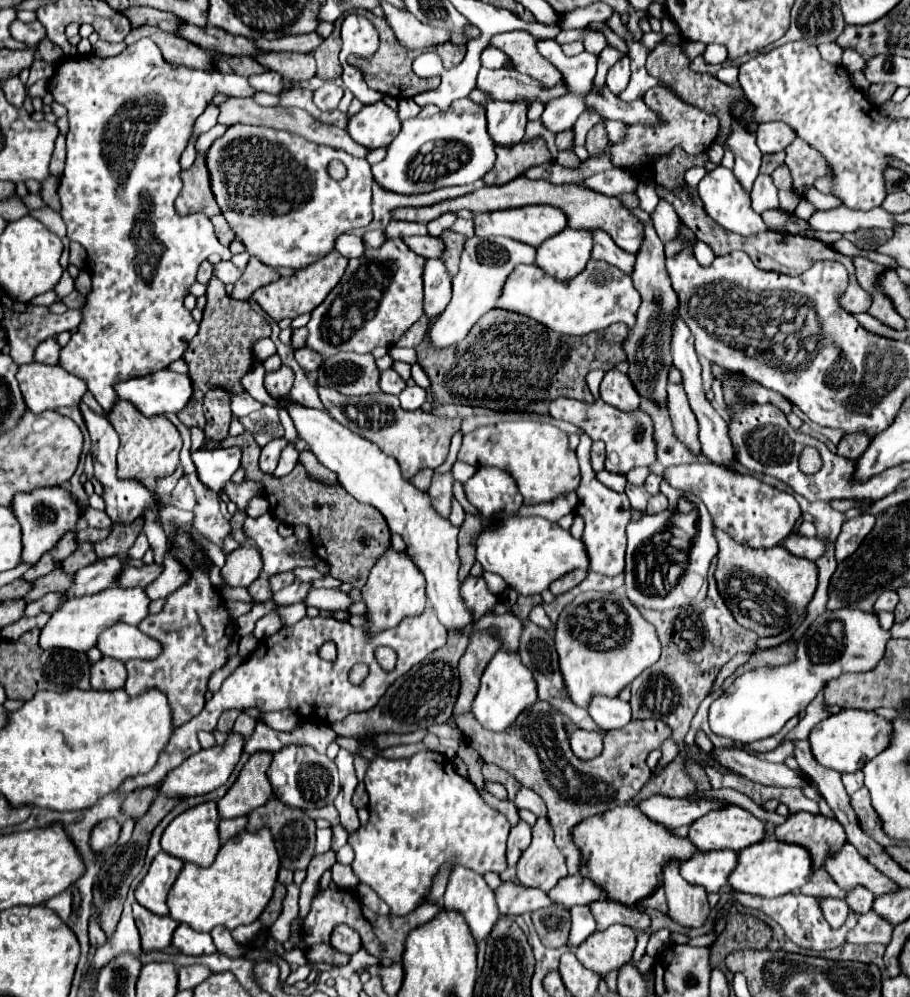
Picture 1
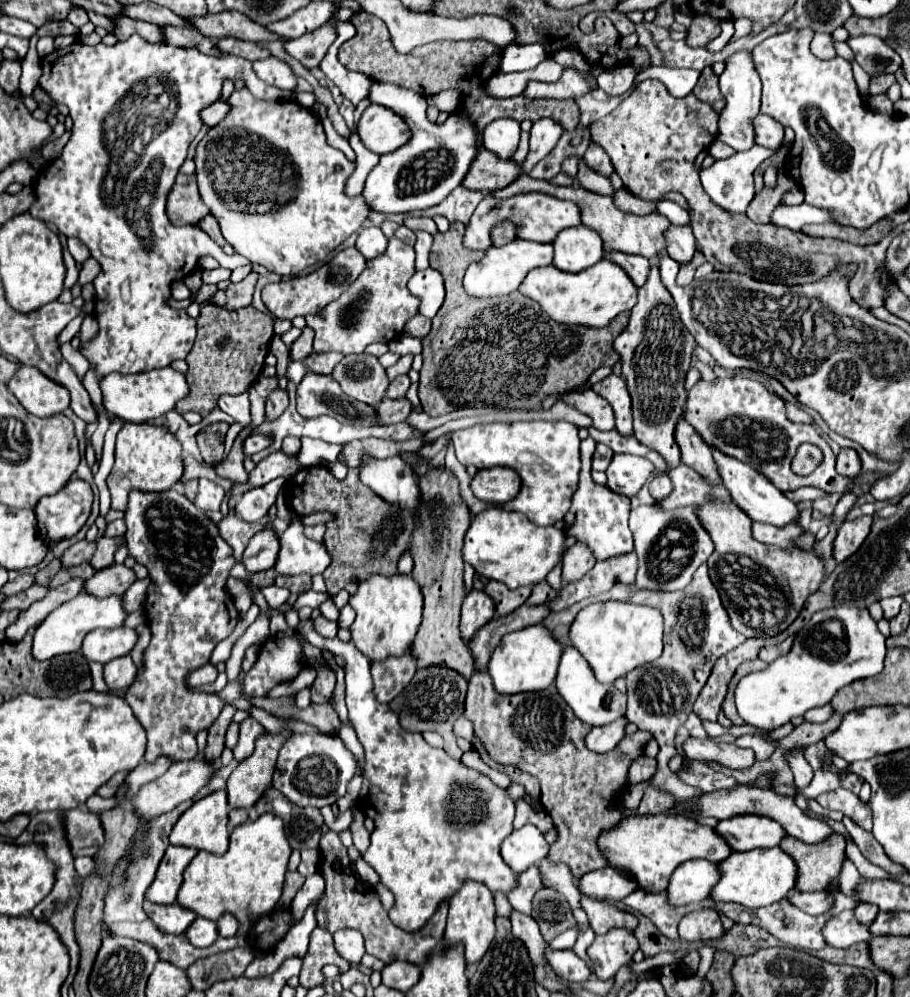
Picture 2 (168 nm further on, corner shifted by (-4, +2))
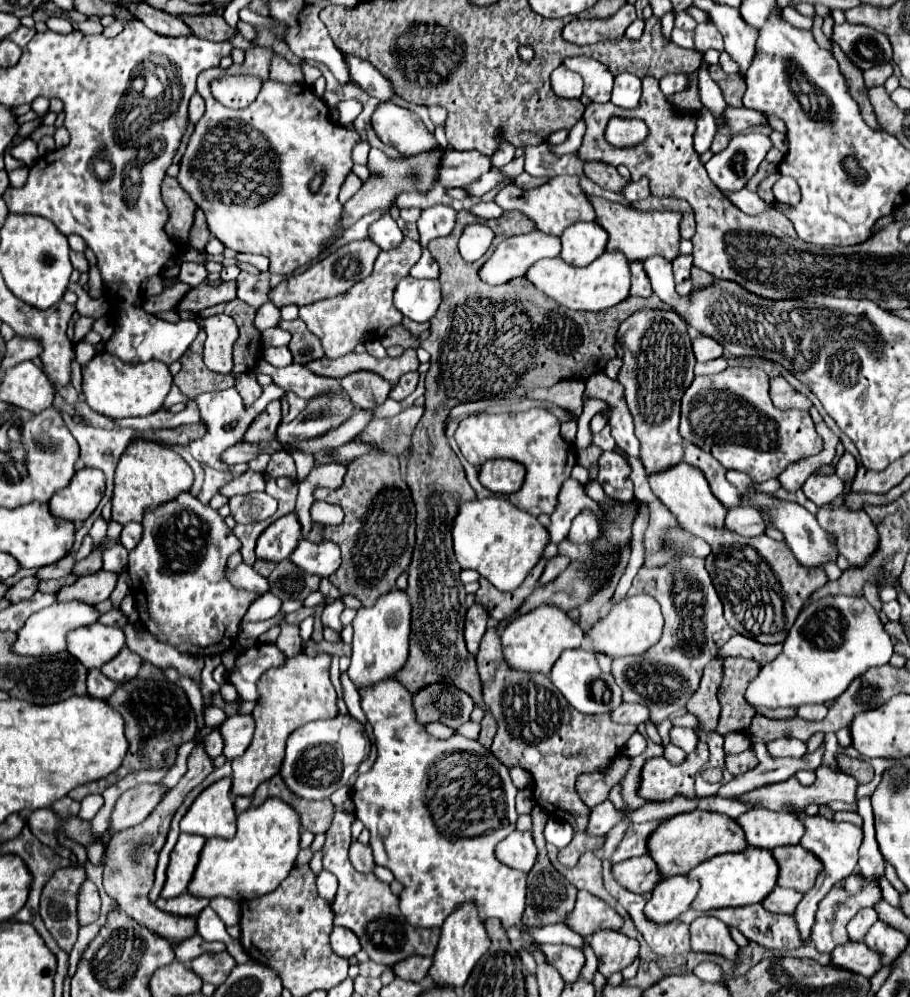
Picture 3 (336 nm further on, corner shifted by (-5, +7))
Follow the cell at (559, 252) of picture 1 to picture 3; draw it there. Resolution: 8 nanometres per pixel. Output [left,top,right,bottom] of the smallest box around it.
[561,221,607,265]

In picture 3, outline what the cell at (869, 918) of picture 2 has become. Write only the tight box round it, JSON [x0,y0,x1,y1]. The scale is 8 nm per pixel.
[847,909,877,941]

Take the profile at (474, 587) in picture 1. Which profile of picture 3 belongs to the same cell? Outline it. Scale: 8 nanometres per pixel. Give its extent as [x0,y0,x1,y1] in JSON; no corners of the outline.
[465,603,489,655]

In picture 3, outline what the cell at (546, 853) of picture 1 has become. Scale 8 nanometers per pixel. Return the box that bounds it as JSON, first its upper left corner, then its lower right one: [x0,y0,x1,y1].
[581,938,597,981]

